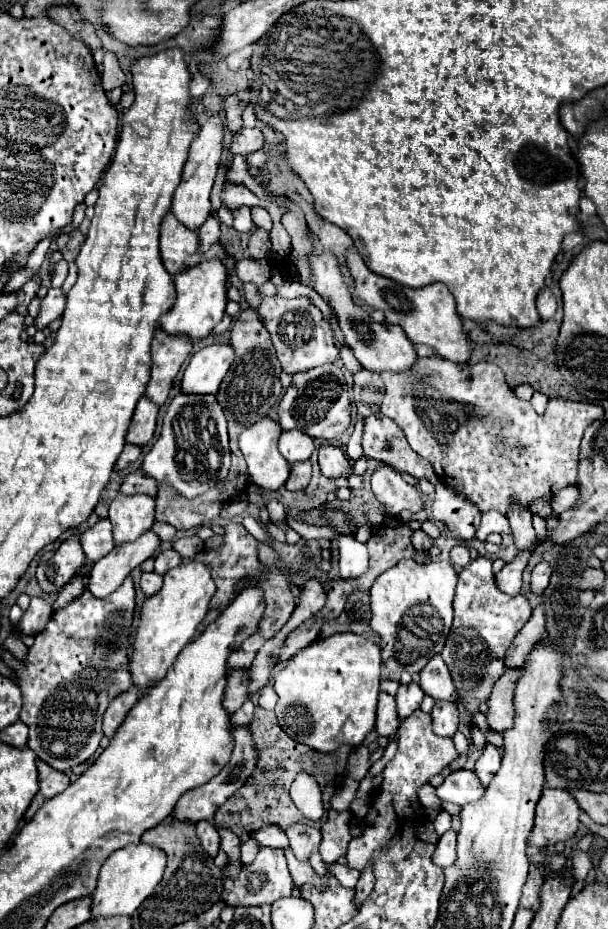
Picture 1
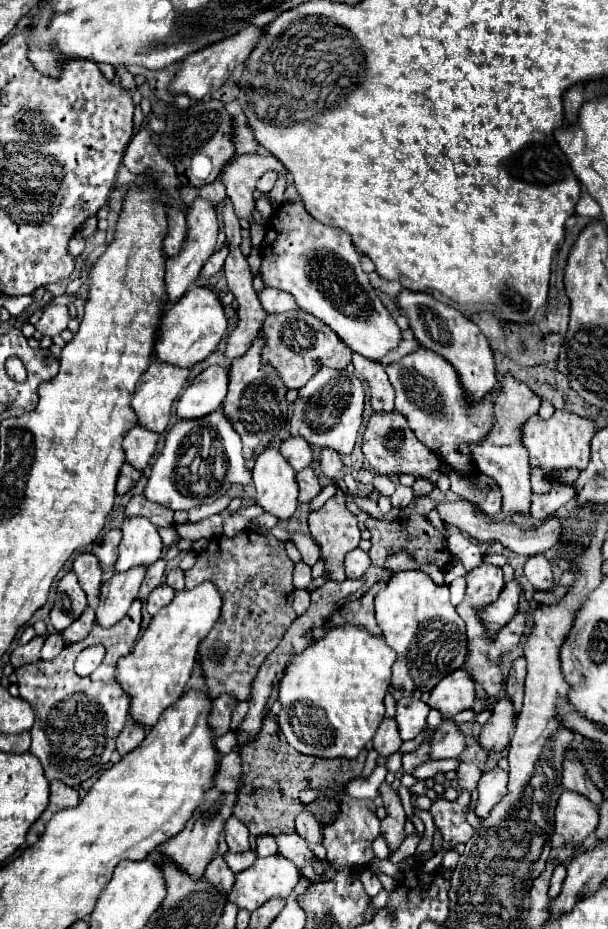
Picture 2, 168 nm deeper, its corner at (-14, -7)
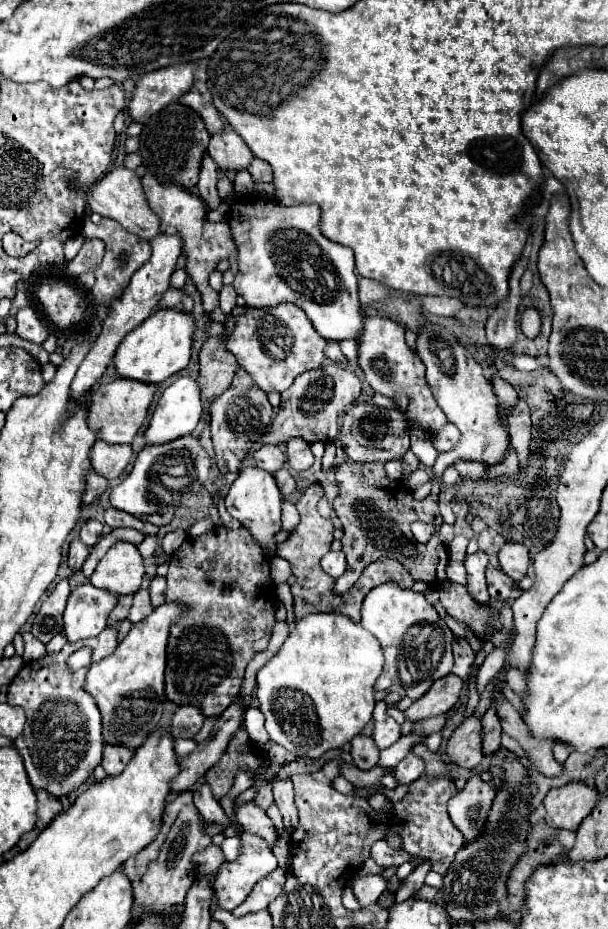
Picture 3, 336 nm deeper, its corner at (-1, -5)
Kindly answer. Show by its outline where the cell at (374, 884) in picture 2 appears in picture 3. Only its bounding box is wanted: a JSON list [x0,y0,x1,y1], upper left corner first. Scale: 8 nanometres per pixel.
[354,876,386,906]

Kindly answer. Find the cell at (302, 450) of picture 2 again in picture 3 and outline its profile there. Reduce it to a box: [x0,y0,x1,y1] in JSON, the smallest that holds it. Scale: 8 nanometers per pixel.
[254,444,286,472]

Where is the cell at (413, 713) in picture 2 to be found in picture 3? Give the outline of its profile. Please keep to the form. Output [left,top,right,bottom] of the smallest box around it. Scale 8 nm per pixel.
[372,702,400,750]

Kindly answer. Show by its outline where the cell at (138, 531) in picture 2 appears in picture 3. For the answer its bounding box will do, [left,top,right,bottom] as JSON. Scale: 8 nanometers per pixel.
[90,542,144,596]

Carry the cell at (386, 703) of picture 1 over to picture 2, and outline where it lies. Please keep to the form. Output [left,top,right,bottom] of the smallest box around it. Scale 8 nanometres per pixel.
[373,718,401,756]

